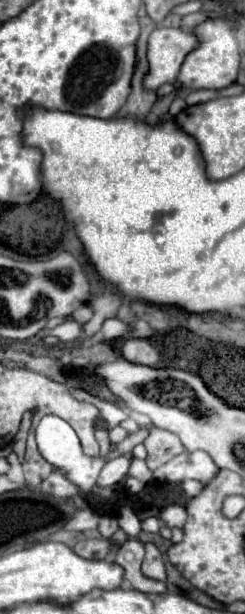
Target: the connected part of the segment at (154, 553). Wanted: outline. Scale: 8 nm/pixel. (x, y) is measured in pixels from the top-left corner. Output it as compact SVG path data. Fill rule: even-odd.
M144 543L146 549L146 557L142 563L142 573L150 579L158 579L158 581L166 581L166 571L164 571L164 559L160 549L154 543Z

